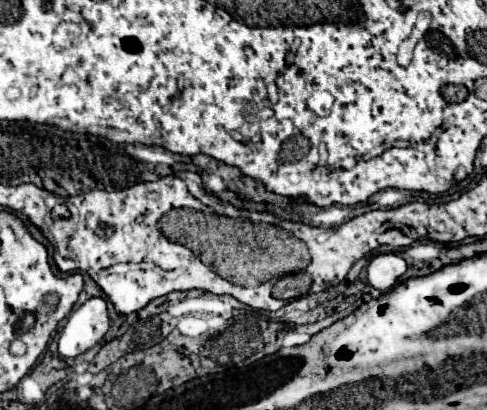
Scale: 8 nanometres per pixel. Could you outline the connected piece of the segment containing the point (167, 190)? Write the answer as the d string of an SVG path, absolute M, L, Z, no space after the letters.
M187 172L180 176L177 174L165 176L157 182L141 182L135 184L131 188L125 190L115 190L115 192L105 192L105 190L91 190L87 194L75 196L71 198L71 204L75 204L77 208L77 224L75 224L75 236L69 238L65 252L61 252L61 258L53 258L57 268L61 272L71 272L71 270L85 270L95 282L97 286L109 296L109 300L113 302L115 310L119 314L131 314L137 312L141 308L145 308L151 300L165 296L173 290L193 290L193 288L201 288L213 294L229 294L233 298L237 298L239 302L251 306L252 309L277 311L285 306L288 301L278 300L271 296L272 287L275 285L276 279L269 280L252 288L243 288L243 286L235 286L227 280L223 280L221 276L217 276L215 272L211 272L189 248L181 246L181 244L171 244L157 228L157 220L169 212L171 208L190 208L199 211L201 203L199 198L195 198L189 192L186 180L195 181L202 184L201 177L197 173Z

